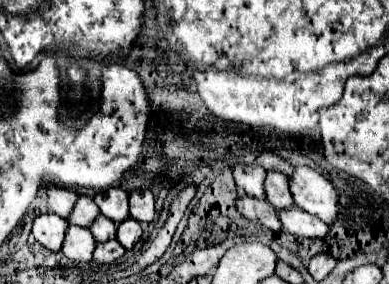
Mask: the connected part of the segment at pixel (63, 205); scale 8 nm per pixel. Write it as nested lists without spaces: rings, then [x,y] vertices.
[[[47,185],[47,197],[49,197],[49,211],[67,211],[71,213],[71,207],[75,205],[75,199],[79,197],[75,191],[65,189],[65,187],[57,187],[57,185]]]

